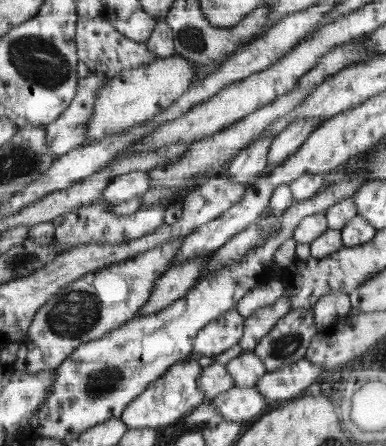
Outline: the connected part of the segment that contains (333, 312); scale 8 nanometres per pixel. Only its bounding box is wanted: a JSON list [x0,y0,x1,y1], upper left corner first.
[312,291,349,330]

